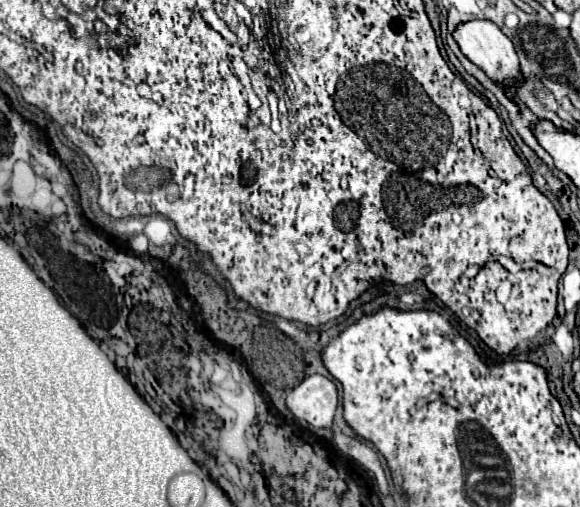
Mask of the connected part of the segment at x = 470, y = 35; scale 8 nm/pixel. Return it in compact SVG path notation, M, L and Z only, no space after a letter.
M472 20L462 24L456 32L454 32L456 42L460 44L460 50L464 52L464 56L474 62L478 68L484 70L484 74L496 82L504 94L512 100L518 102L518 92L516 92L516 82L522 82L524 76L520 72L520 64L518 64L518 54L514 50L512 40L490 20Z

